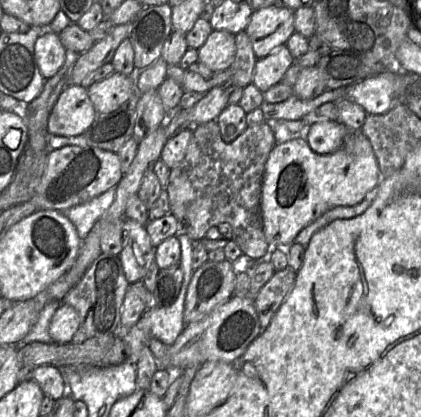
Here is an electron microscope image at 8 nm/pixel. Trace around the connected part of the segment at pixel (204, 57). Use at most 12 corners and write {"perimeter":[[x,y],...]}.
{"perimeter":[[213,30],[198,61],[213,72],[227,70],[236,55],[235,35]]}

